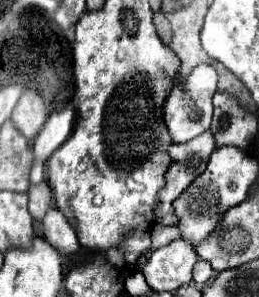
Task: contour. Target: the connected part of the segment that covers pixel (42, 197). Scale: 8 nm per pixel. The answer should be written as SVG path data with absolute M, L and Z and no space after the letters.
M41 183L37 187L29 187L29 213L35 221L41 221L51 205L51 189L47 183Z

